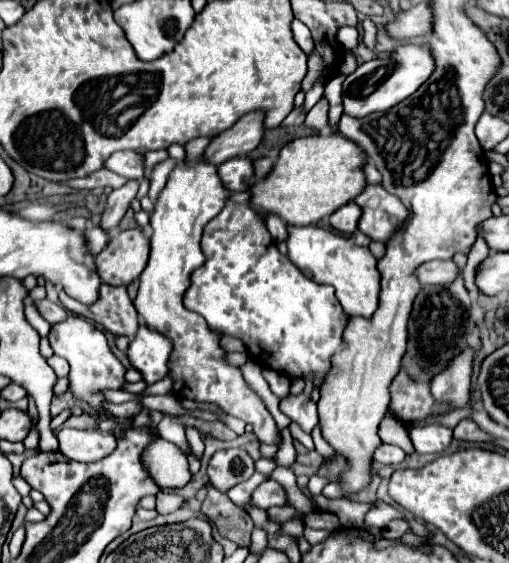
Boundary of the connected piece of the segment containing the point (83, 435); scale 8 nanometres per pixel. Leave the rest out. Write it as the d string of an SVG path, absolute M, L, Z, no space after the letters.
M61 428L57 432L59 450L75 462L97 462L109 456L115 448L115 438L99 430L73 430Z

